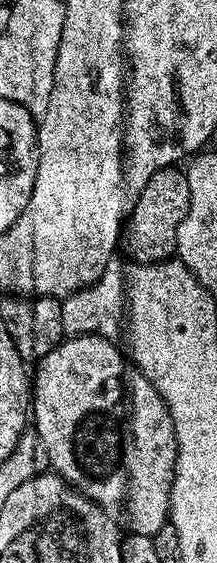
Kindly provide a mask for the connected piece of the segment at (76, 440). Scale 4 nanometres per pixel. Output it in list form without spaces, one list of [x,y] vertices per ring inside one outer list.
[[[95,333],[70,335],[62,340],[55,349],[48,351],[48,355],[44,355],[37,361],[32,369],[32,429],[38,434],[38,442],[42,445],[42,452],[48,465],[50,461],[49,468],[58,476],[63,477],[72,488],[78,490],[87,499],[97,503],[127,534],[135,533],[153,538],[156,531],[160,531],[160,527],[168,524],[172,479],[178,454],[172,415],[168,411],[164,399],[156,391],[156,387],[152,387],[150,380],[130,362],[130,358],[114,342],[97,337]]]

